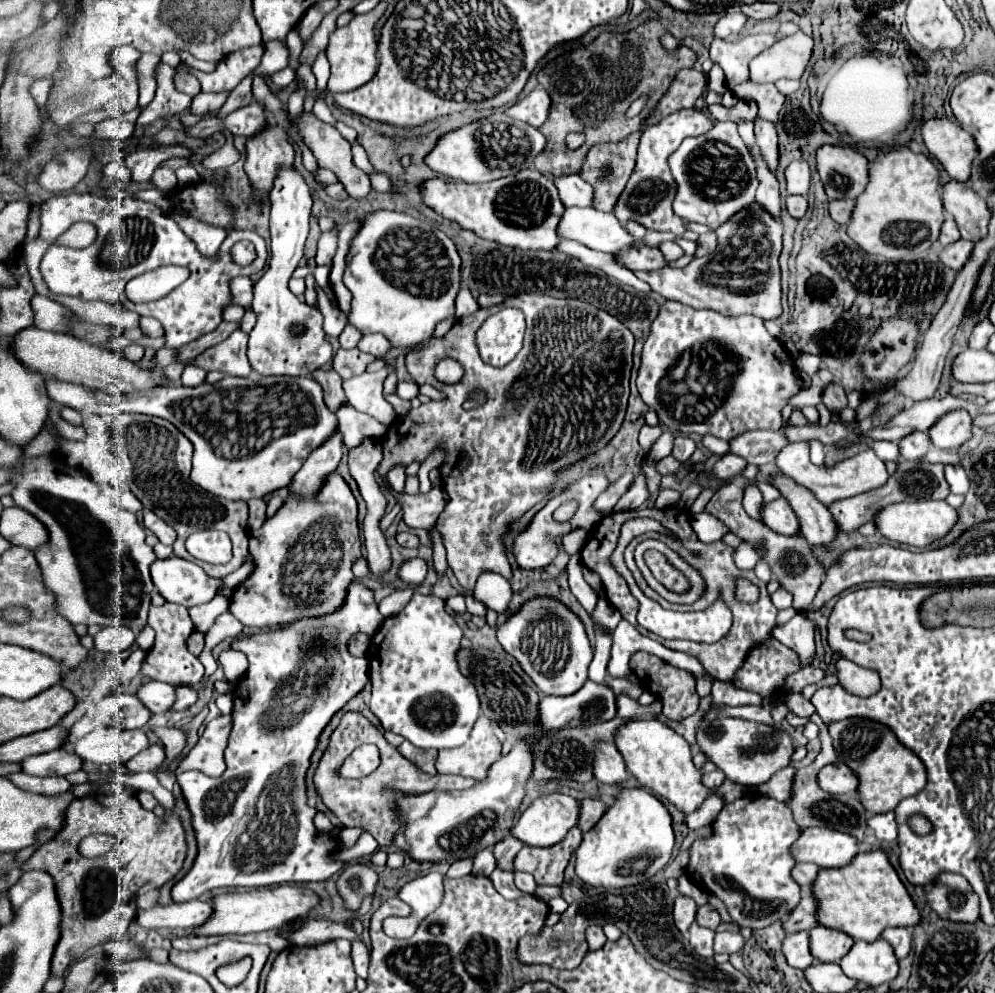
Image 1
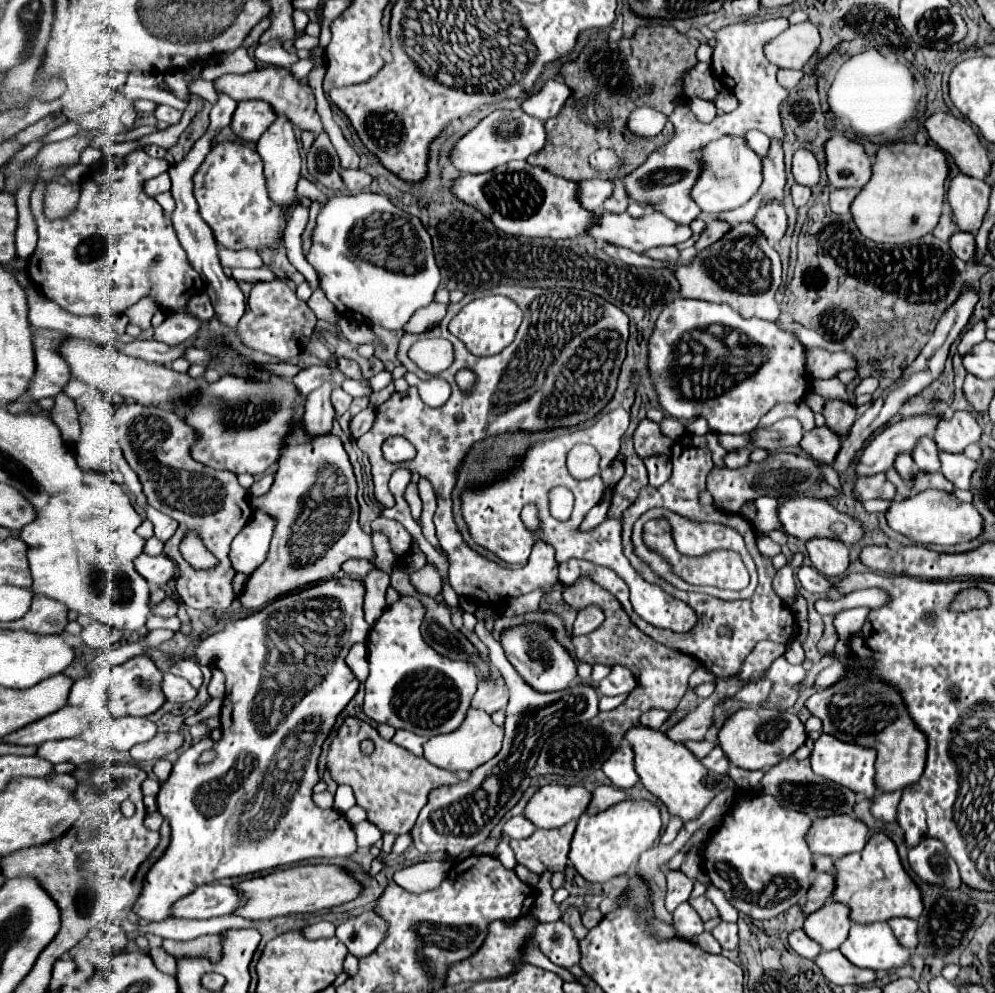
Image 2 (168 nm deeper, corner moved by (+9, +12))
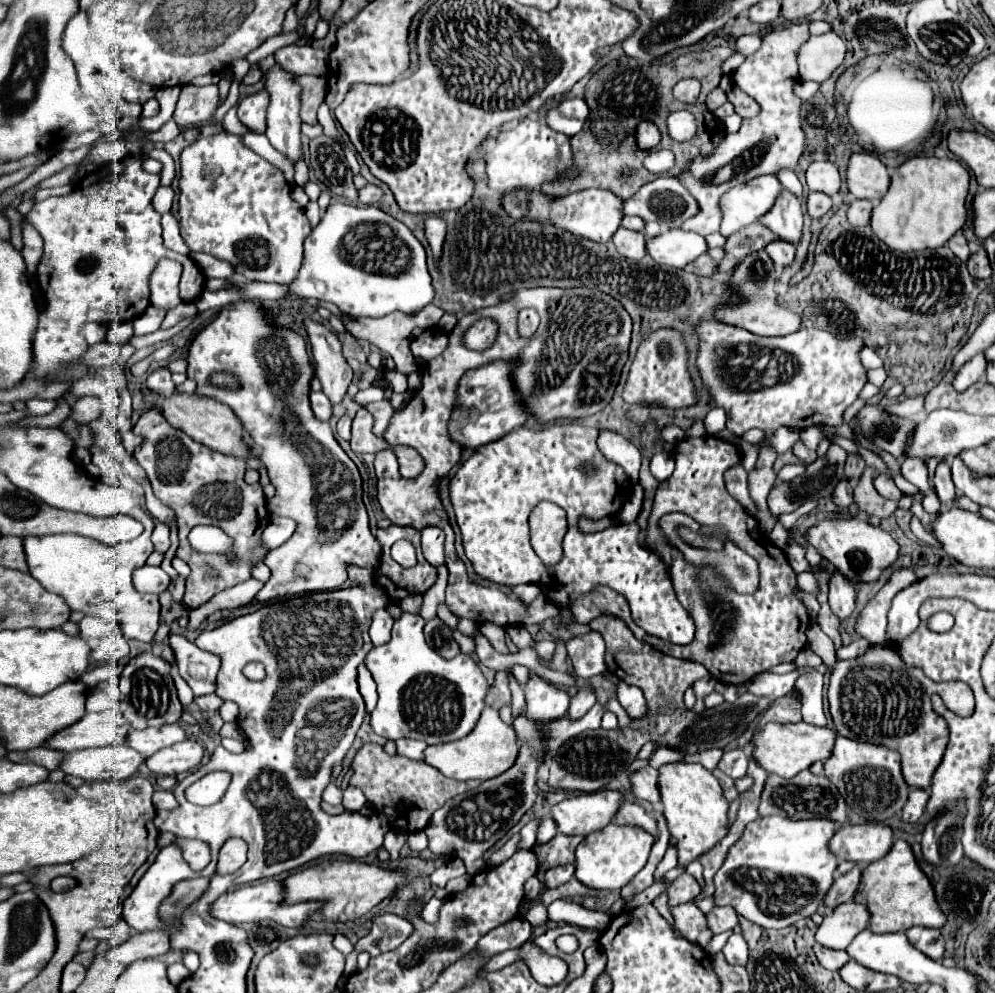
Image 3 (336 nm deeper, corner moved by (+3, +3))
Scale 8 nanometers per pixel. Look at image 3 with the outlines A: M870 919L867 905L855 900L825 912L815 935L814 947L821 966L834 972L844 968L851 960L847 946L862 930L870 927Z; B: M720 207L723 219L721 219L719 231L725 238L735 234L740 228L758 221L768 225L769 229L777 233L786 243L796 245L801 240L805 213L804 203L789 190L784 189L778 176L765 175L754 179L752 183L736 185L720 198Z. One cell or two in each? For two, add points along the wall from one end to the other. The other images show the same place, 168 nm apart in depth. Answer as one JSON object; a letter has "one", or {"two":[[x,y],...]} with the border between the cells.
{"A":{"two":[[816,943],[818,942],[833,949],[845,950]]},"B":{"two":[[784,189],[772,208],[758,221]]}}

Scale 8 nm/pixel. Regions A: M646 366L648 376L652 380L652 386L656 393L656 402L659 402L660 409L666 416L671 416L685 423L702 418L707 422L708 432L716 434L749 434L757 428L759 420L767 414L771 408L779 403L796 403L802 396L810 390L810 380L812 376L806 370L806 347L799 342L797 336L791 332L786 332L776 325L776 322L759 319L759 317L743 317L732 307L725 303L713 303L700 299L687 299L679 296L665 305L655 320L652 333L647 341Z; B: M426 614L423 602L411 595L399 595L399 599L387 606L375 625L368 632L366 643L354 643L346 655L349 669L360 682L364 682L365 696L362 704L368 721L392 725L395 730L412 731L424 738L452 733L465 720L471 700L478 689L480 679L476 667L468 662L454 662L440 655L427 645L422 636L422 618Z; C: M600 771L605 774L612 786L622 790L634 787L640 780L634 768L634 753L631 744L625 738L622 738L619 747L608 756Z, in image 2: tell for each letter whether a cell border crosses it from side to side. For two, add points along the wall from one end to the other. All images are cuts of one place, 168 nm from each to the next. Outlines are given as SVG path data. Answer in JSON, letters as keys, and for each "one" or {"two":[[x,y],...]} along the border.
{"A":"one","B":{"two":[[366,643],[366,661],[369,669],[364,682]]},"C":"one"}

